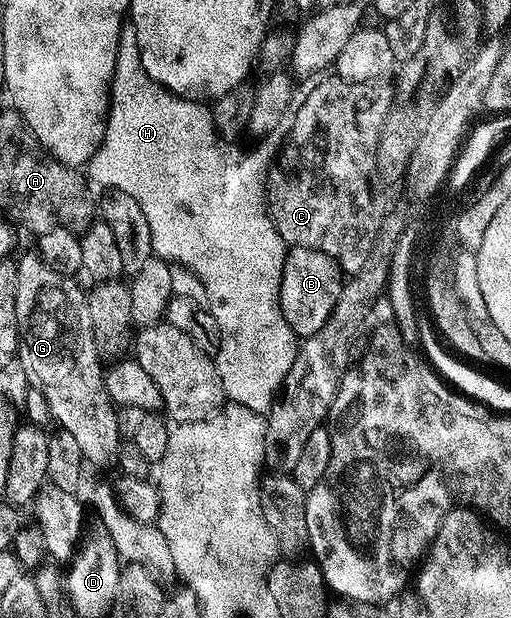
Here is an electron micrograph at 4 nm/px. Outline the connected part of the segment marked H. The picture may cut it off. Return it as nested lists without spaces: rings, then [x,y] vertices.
[[[124,36],[119,40],[116,68],[110,81],[110,114],[106,117],[106,131],[102,146],[90,157],[88,163],[89,181],[95,187],[97,187],[96,185],[110,186],[106,188],[119,194],[132,196],[132,200],[136,200],[136,204],[140,204],[144,217],[148,220],[148,232],[152,232],[154,254],[166,262],[190,270],[204,284],[210,297],[210,315],[216,320],[220,331],[216,365],[223,395],[231,402],[266,416],[276,395],[282,389],[292,362],[296,360],[300,340],[292,332],[288,320],[284,320],[280,308],[280,280],[284,272],[284,260],[288,247],[286,241],[276,232],[274,221],[270,219],[270,212],[266,208],[268,157],[266,158],[266,154],[262,150],[241,150],[240,147],[234,145],[238,144],[227,144],[222,135],[219,134],[218,129],[214,127],[214,116],[209,105],[194,102],[190,98],[180,98],[170,90],[165,90],[164,87],[153,82],[148,76],[148,72],[144,72],[144,64],[140,60],[140,52],[138,51],[138,41],[132,36]]]

